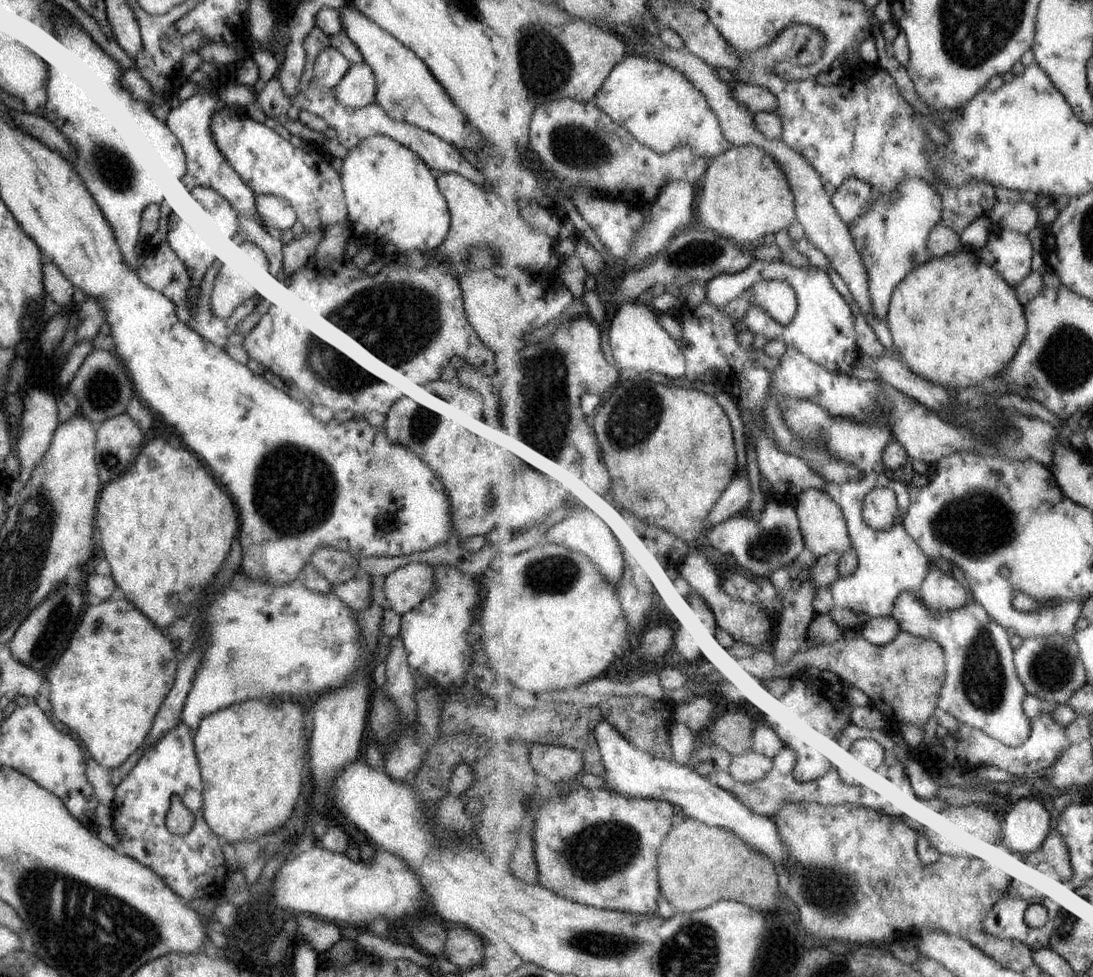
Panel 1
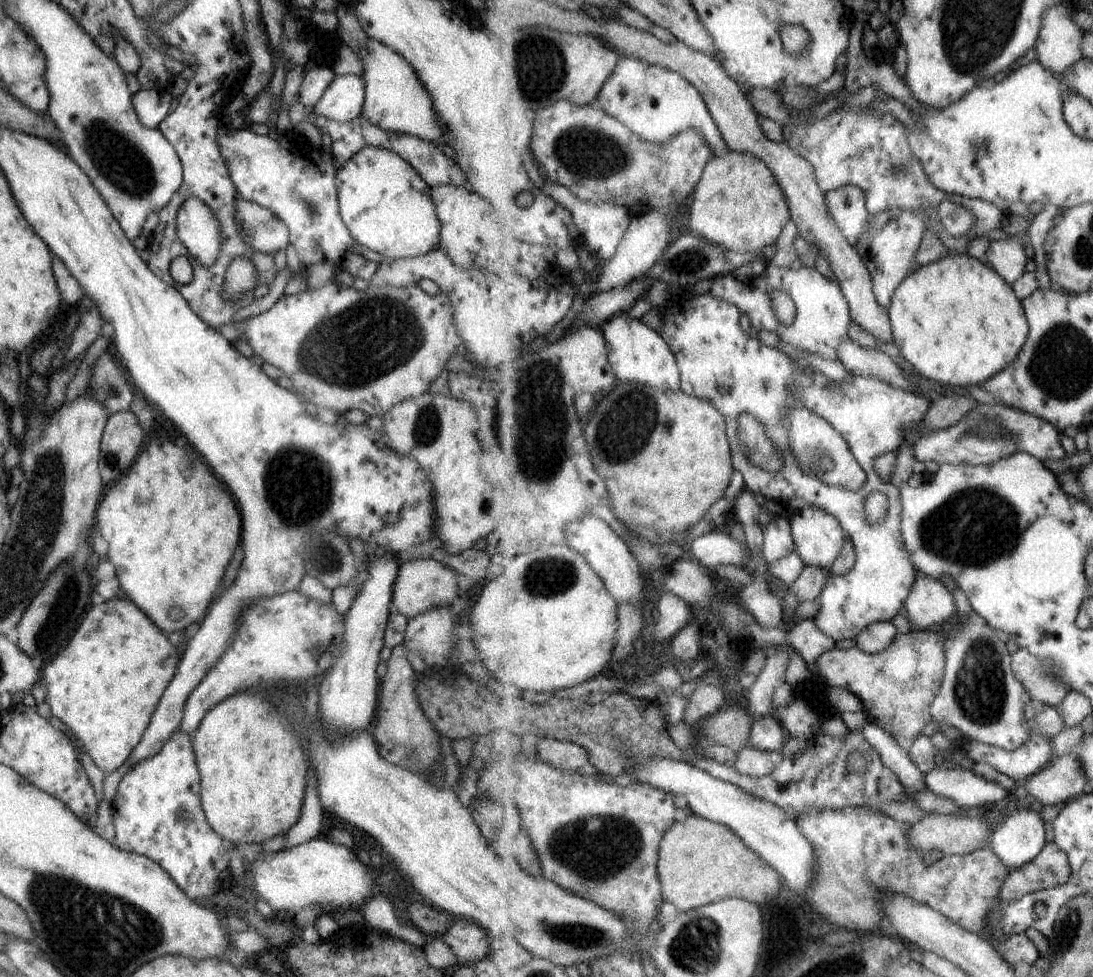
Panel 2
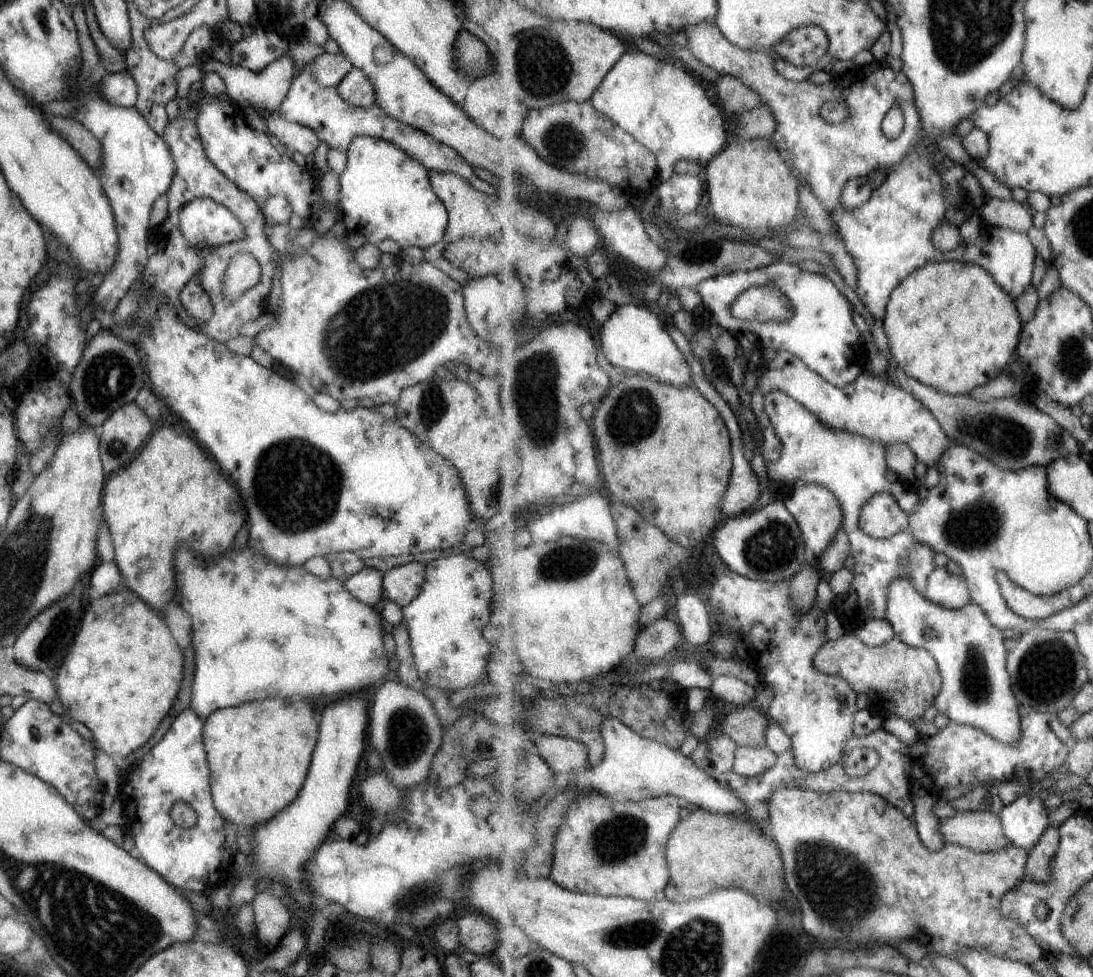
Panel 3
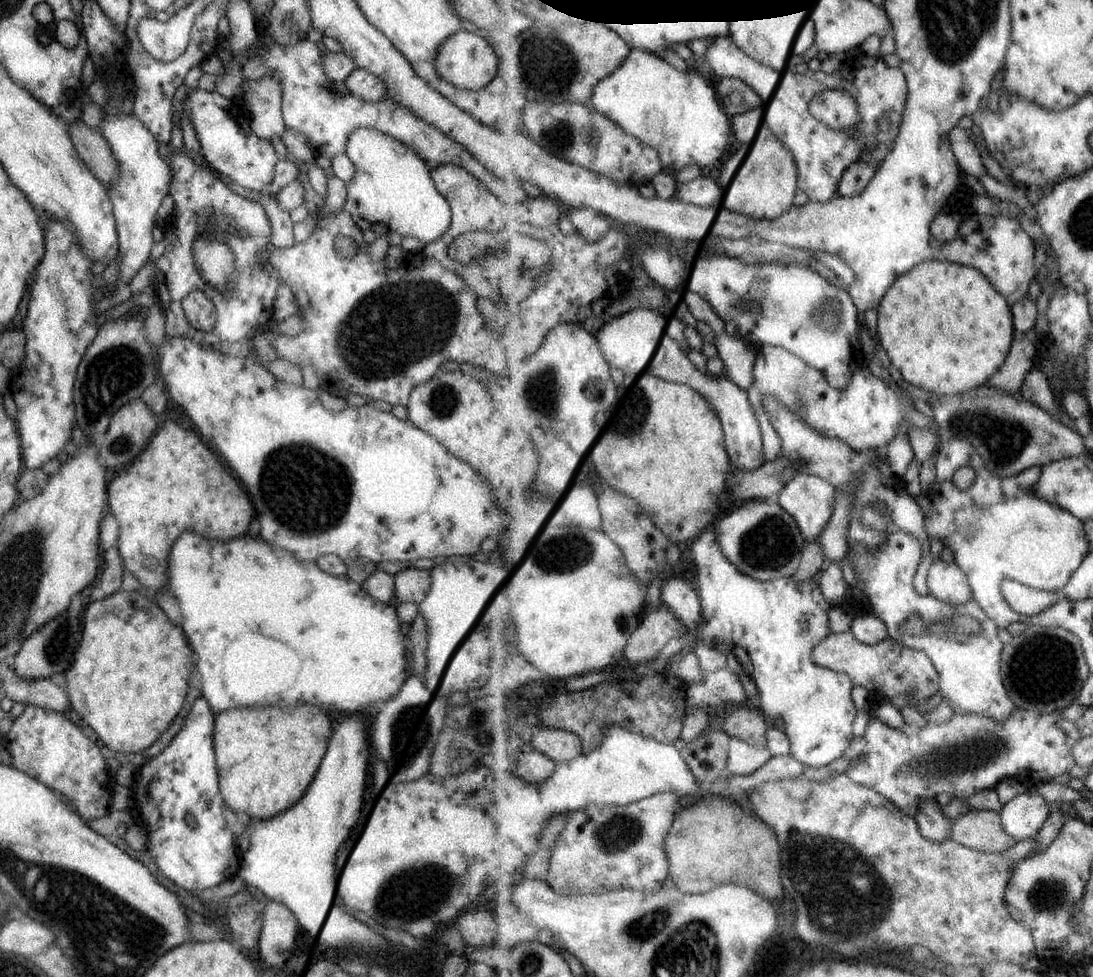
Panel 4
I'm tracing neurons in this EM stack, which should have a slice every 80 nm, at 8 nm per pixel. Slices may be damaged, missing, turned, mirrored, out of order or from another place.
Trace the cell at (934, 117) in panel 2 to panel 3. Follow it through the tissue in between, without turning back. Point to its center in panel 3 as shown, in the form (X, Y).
(1034, 145)

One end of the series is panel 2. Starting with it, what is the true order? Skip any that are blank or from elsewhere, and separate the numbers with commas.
2, 1, 3, 4

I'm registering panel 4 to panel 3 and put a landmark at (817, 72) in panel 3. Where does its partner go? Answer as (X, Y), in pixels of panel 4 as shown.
(806, 66)

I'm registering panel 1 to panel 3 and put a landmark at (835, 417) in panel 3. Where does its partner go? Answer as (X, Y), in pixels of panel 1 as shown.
(837, 414)

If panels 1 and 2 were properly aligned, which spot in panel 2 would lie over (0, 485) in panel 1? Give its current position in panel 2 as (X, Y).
(4, 480)

